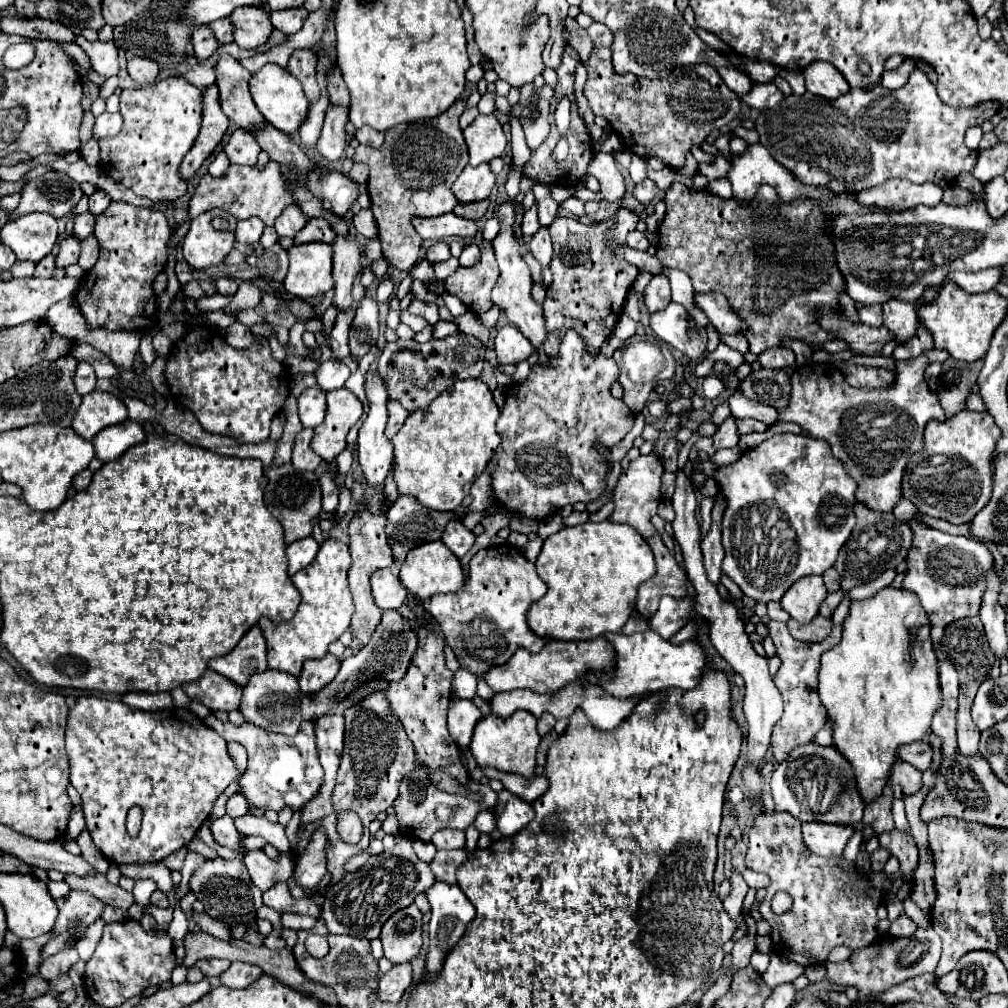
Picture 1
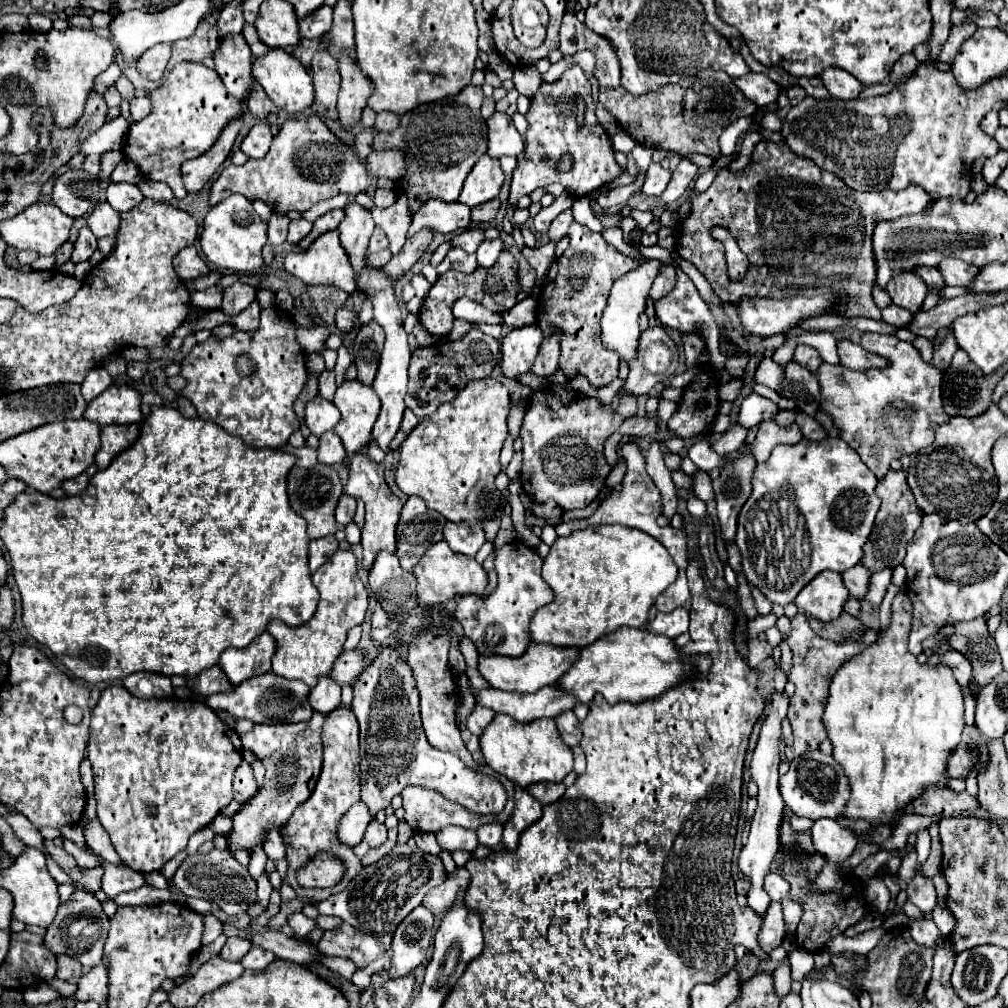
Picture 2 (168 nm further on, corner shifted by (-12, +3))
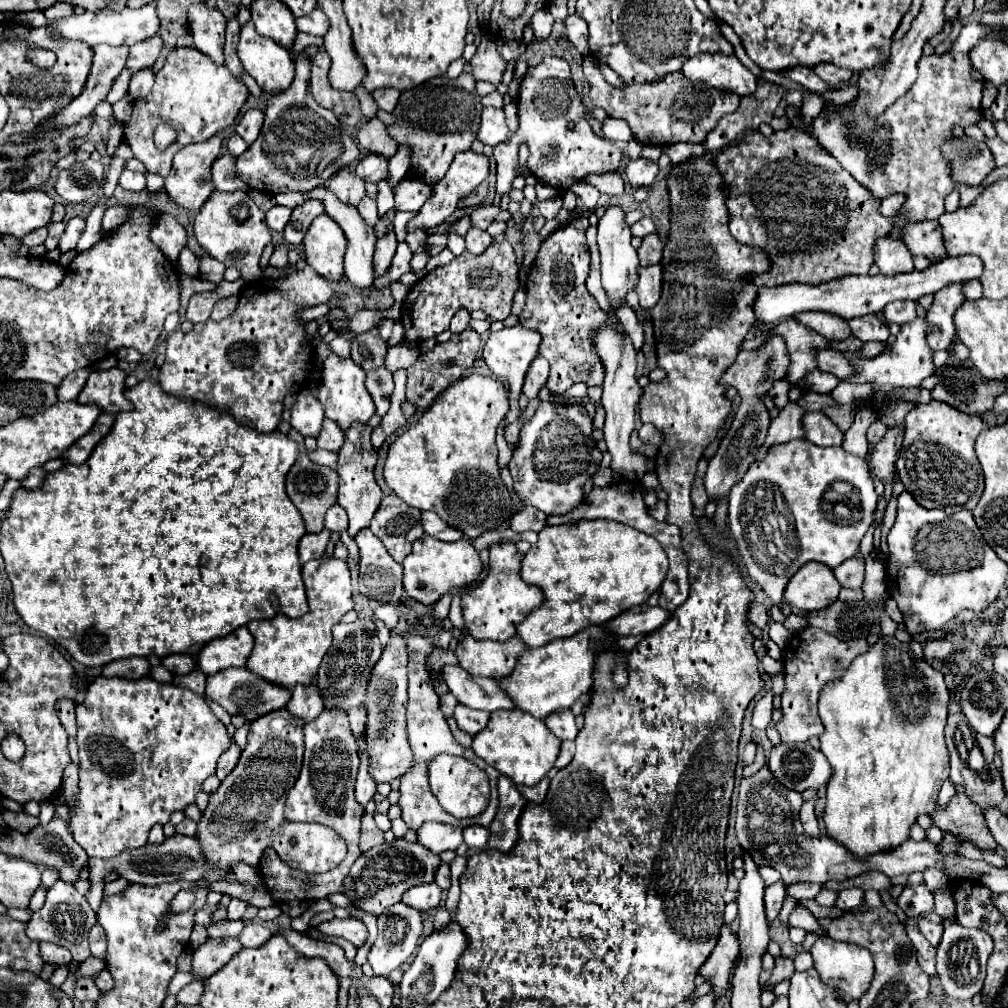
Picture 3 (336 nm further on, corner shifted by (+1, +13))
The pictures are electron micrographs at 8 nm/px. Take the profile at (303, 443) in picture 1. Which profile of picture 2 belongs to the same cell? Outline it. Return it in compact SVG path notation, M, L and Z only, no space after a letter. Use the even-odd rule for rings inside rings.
M325 432L319 438L319 448L317 448L317 460L321 464L335 464L345 460L345 448L341 446L341 440L337 440L337 434Z

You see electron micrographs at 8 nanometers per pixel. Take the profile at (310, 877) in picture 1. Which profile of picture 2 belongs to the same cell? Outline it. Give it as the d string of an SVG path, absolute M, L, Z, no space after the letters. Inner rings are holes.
M357 802L347 810L337 828L337 838L341 844L355 848L363 840L363 832L369 824L369 808L363 802Z

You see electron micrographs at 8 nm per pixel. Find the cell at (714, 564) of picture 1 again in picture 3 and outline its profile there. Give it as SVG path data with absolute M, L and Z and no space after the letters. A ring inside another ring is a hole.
M772 336L764 346L756 350L742 350L736 358L736 362L728 368L728 374L724 374L724 384L734 386L742 398L738 414L734 414L732 428L728 430L726 438L720 442L718 452L708 464L708 472L704 476L704 484L708 490L708 496L714 498L716 502L730 492L730 488L742 480L746 474L748 466L754 462L754 456L758 448L764 444L768 426L770 426L770 414L768 408L764 406L762 398L770 392L772 384L780 378L786 376L790 366L790 356L786 350L786 342L782 336Z

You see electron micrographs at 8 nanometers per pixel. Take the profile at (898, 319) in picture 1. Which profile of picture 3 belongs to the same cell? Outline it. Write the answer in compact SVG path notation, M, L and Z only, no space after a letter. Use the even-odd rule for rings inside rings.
M888 234L874 242L874 264L882 274L892 276L896 272L912 272L914 256L900 238L892 238Z

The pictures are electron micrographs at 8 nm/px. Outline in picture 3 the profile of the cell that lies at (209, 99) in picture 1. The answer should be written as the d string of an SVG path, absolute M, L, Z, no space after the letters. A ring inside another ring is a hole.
M220 134L220 136L214 136L212 140L206 140L206 142L200 142L200 144L190 144L174 156L172 172L170 172L170 176L166 178L166 184L164 184L164 190L166 190L166 194L170 196L172 202L176 202L178 206L182 206L186 210L198 210L208 200L208 196L214 190L210 166L220 156L222 138L224 136Z

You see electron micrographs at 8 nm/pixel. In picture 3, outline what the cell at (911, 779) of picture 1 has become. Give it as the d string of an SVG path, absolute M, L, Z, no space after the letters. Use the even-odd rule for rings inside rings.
M964 792L954 794L948 808L936 808L936 812L932 812L932 820L940 830L960 836L962 840L974 844L980 852L996 852L998 848L984 822L984 814L976 812L976 804L972 804Z

